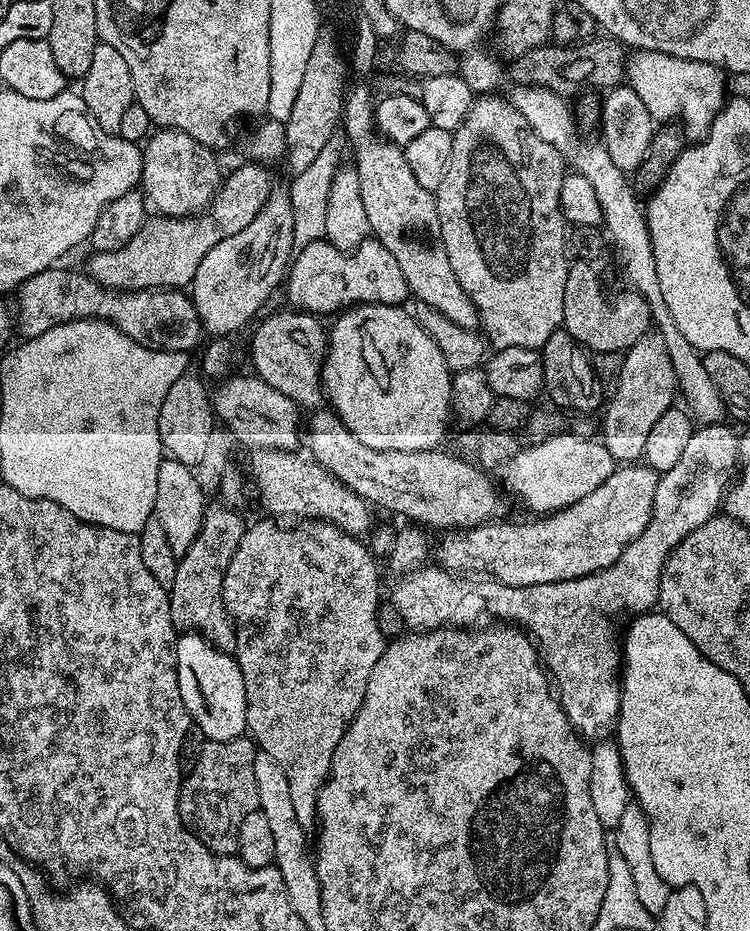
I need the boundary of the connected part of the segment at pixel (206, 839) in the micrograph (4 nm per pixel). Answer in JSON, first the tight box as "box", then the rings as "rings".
{"box":[180,739,258,856],"rings":[[[251,739],[217,743],[200,756],[192,773],[180,785],[180,817],[205,846],[217,856],[236,856],[240,850],[238,830],[246,814],[257,811],[258,786],[254,783],[254,758],[258,749]]]}

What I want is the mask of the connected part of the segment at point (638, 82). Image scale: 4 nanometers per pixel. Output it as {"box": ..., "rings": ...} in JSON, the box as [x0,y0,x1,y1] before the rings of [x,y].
{"box":[626,51,726,142],"rings":[[[633,51],[626,60],[626,84],[646,102],[646,110],[650,110],[653,121],[656,122],[676,122],[672,120],[681,120],[684,123],[682,132],[685,137],[689,136],[689,141],[699,142],[707,136],[712,128],[715,118],[724,108],[726,95],[724,96],[724,79],[726,73],[722,68],[716,68],[712,64],[703,64],[693,60],[683,60],[667,56],[661,52],[641,52]]]}

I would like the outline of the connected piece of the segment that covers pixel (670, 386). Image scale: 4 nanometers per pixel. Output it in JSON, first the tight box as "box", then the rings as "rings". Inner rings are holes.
{"box":[602,330,678,464],"rings":[[[658,330],[644,333],[623,355],[619,382],[605,407],[602,443],[620,464],[630,464],[643,457],[647,435],[668,408],[673,407],[678,392],[673,362],[666,340]]]}

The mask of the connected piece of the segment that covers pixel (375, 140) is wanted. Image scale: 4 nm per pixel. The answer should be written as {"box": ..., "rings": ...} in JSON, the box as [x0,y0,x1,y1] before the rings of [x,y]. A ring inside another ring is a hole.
{"box":[342,88,482,330],"rings":[[[360,88],[347,93],[342,129],[348,136],[351,155],[356,155],[354,171],[360,183],[362,206],[366,206],[366,222],[371,235],[383,248],[390,250],[390,254],[394,254],[394,262],[398,262],[406,278],[409,293],[450,318],[450,322],[469,330],[479,329],[482,324],[480,313],[466,290],[458,286],[458,278],[454,278],[454,270],[450,270],[446,246],[438,235],[440,223],[435,195],[426,191],[418,178],[414,178],[403,147],[376,131],[373,105],[368,105],[368,96]]]}

